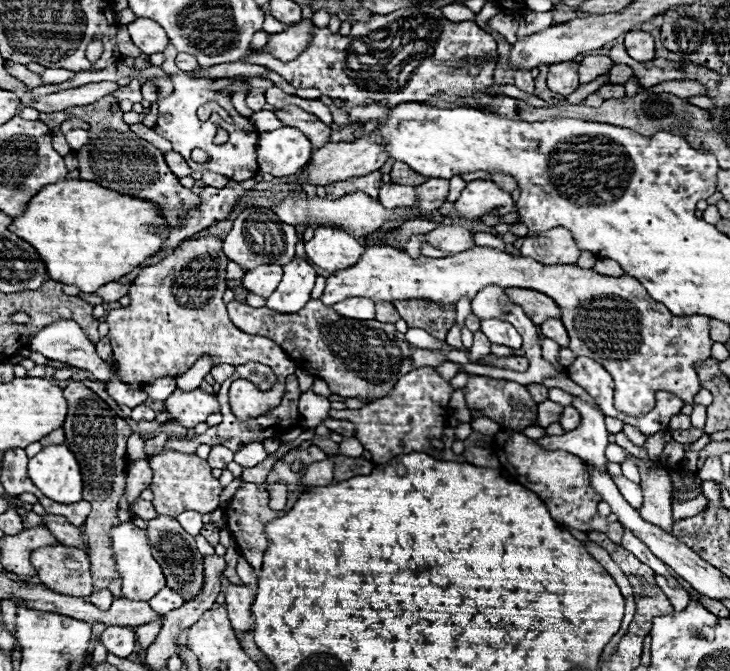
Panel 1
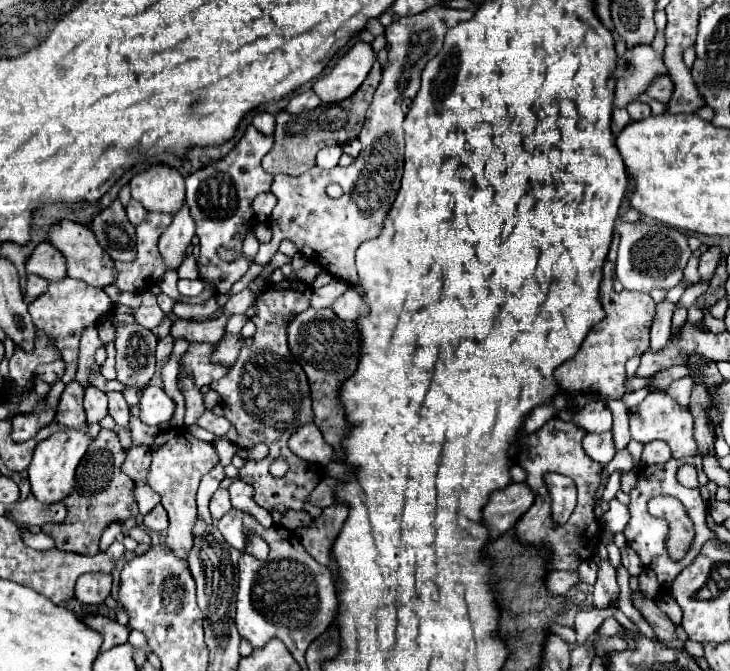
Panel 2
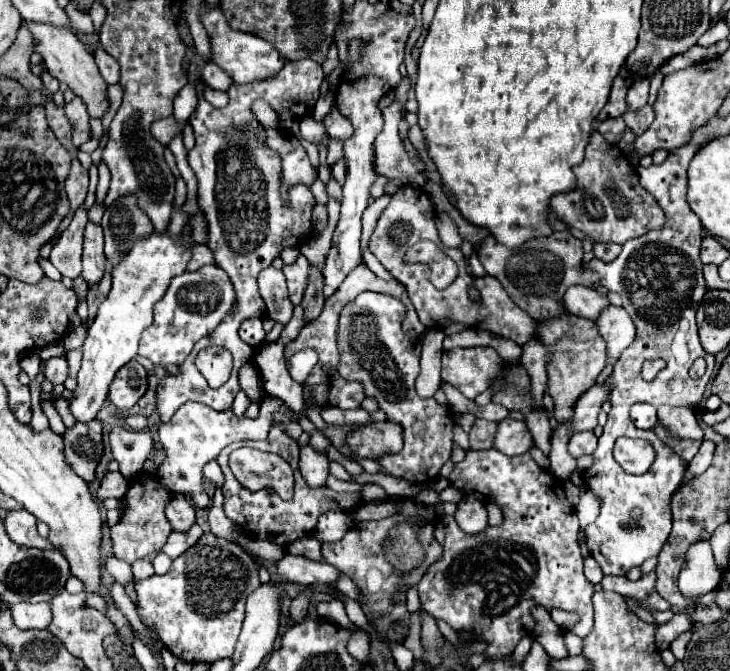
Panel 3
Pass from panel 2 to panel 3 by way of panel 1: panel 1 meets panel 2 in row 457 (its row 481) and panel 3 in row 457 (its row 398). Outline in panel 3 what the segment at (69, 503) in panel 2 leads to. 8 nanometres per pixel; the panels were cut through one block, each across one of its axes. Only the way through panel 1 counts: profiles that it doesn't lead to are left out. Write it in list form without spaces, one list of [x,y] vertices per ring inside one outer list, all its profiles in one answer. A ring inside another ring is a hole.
[[[92,420],[90,424],[76,422],[64,434],[64,454],[66,462],[82,476],[86,482],[94,482],[96,466],[102,458],[104,444],[102,444],[102,424]]]

